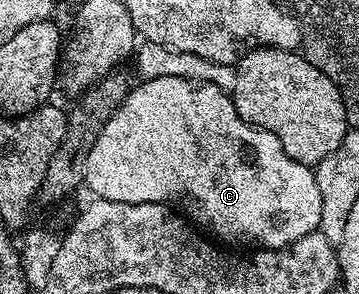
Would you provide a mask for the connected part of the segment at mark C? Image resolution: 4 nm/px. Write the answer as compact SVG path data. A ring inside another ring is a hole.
M154 78L136 85L129 91L128 97L122 102L115 114L106 122L102 134L98 134L98 142L94 142L94 150L90 150L90 158L86 158L86 174L83 187L92 191L93 197L110 202L130 202L131 204L166 204L179 210L193 225L201 229L212 228L220 236L233 236L234 239L253 240L253 245L260 248L285 248L298 238L317 231L322 218L322 193L318 190L315 171L309 165L298 162L282 150L282 142L274 138L266 130L247 124L238 114L231 95L223 92L218 86L193 82L182 78Z

